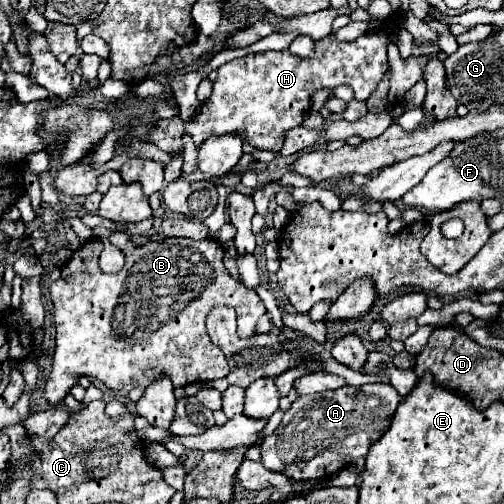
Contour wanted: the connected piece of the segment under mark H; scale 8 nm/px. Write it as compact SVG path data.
M392 24L392 26L386 26L386 30L382 30L378 36L376 36L376 34L364 34L364 36L360 36L360 38L358 38L358 40L354 40L354 42L338 42L338 40L330 34L328 38L324 38L324 40L316 42L316 52L314 52L310 58L298 58L298 56L292 56L288 50L284 50L284 52L260 52L260 54L246 54L246 56L242 56L242 58L230 60L230 62L222 64L222 66L216 70L216 72L218 72L218 76L216 76L216 80L214 80L214 90L212 90L212 96L210 96L210 98L208 98L208 100L200 106L200 112L198 112L194 119L189 122L182 122L180 118L160 118L158 120L154 120L154 122L148 122L148 124L138 124L138 126L134 126L134 128L132 128L132 132L126 136L126 140L128 140L128 138L132 138L132 136L138 136L138 138L142 138L142 140L154 142L160 150L164 150L164 152L172 154L172 152L180 152L180 150L184 150L184 146L182 146L182 134L190 134L194 140L194 144L196 144L196 148L198 148L198 146L200 146L200 144L202 144L210 136L232 134L232 132L238 132L238 134L246 132L246 134L248 134L248 138L246 138L246 140L250 142L250 146L260 148L260 150L272 150L272 152L278 152L278 150L280 150L280 136L284 136L284 132L286 132L288 128L296 128L296 126L300 126L300 124L302 124L302 118L304 118L304 114L306 114L306 112L308 112L308 108L310 108L310 94L312 94L314 90L320 90L320 88L336 88L336 86L344 84L344 86L348 86L348 88L352 88L352 90L354 90L354 98L356 98L356 100L366 100L366 98L368 98L368 96L376 90L378 82L382 80L382 76L384 76L384 72L386 72L386 68L388 68L386 44L388 44L388 40L390 40L392 28L394 28L394 24Z

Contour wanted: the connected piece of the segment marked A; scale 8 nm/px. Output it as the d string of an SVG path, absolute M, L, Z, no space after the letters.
M372 384L342 386L332 392L320 392L320 396L300 396L284 412L284 418L282 418L280 426L274 430L274 434L262 440L262 444L260 444L262 462L268 470L278 470L296 480L316 480L316 478L332 476L340 468L354 464L360 456L366 456L368 446L374 444L388 430L392 412L396 410L396 404L400 400L402 398L394 390L394 386L390 386L390 390L386 390L386 392L372 392Z

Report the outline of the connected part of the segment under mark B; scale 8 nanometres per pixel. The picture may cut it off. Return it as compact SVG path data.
M112 232L108 236L108 240L112 244L116 244L124 256L126 256L126 264L124 264L124 270L120 270L118 274L104 274L98 266L98 256L102 252L102 238L90 238L88 242L84 242L78 250L72 252L70 260L60 268L60 278L56 282L52 282L48 286L48 292L50 292L50 298L52 298L52 304L54 304L54 324L56 324L56 350L54 350L54 360L52 360L52 372L48 376L48 382L46 382L46 388L44 388L44 398L48 404L58 404L64 400L64 396L68 394L68 390L76 384L76 378L80 376L94 376L98 378L102 384L106 384L108 388L112 390L124 390L124 392L130 392L132 388L146 388L160 372L166 372L174 386L184 386L184 384L192 384L192 382L206 382L206 380L218 380L218 378L224 378L228 374L228 364L226 364L226 358L224 358L224 352L212 344L208 332L206 332L206 326L204 326L204 318L206 314L216 308L216 306L232 306L238 314L238 336L240 338L250 338L256 334L256 322L258 318L266 312L264 308L264 302L260 300L260 296L248 288L244 288L238 280L232 278L232 274L226 270L224 266L224 246L214 240L214 238L204 238L204 240L190 240L190 238L166 238L166 240L160 240L160 242L146 242L144 246L134 246L134 242L130 240L130 236L126 232Z

